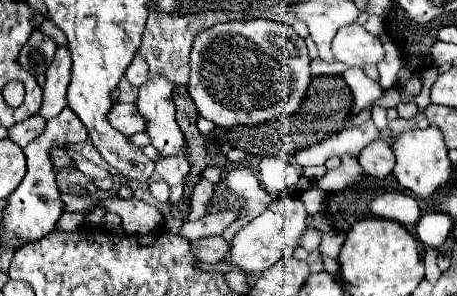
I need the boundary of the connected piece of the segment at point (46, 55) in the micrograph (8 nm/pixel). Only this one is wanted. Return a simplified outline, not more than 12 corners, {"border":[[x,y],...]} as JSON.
{"border":[[36,29],[18,63],[32,75],[46,73],[56,43]]}

